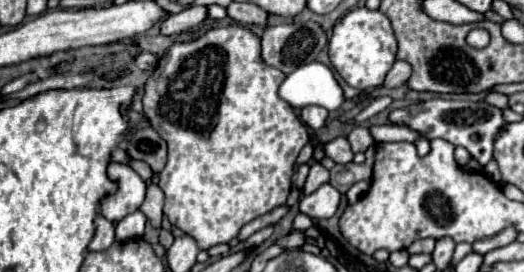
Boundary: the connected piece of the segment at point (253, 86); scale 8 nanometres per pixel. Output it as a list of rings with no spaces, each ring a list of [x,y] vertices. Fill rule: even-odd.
[[[226,25],[226,27],[214,27],[208,29],[206,33],[198,35],[192,41],[174,41],[164,55],[160,57],[158,65],[154,67],[154,71],[150,73],[150,77],[146,79],[144,85],[144,113],[150,119],[150,123],[154,125],[154,129],[160,133],[160,137],[166,141],[168,145],[168,163],[160,173],[158,185],[164,191],[164,215],[170,219],[170,223],[174,227],[178,227],[180,231],[192,235],[198,241],[200,249],[210,249],[214,245],[220,243],[228,243],[232,239],[238,237],[242,225],[250,219],[256,219],[280,205],[286,203],[286,197],[290,193],[290,179],[292,179],[292,169],[294,169],[294,161],[296,155],[300,153],[300,149],[308,143],[308,129],[306,125],[296,117],[294,109],[282,101],[278,97],[278,87],[280,83],[286,79],[286,75],[272,65],[266,65],[266,61],[262,61],[262,53],[260,53],[260,37],[254,35],[250,29],[242,27],[242,25]]]

